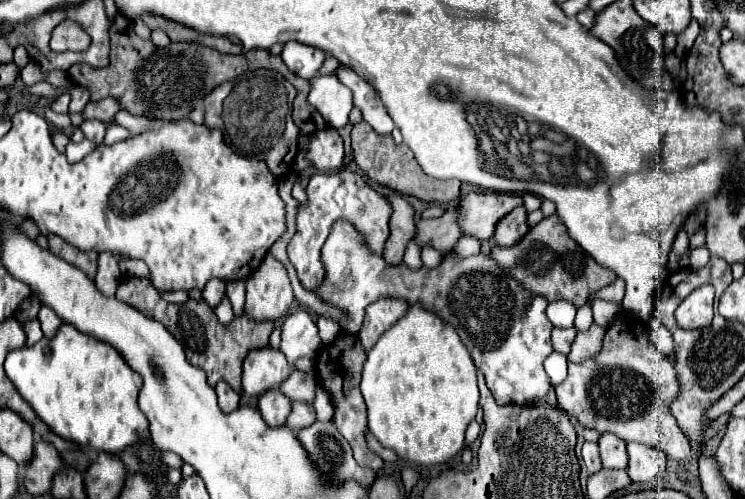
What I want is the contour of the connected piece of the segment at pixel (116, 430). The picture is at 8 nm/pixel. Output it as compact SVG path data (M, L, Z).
M64 322L54 338L42 338L30 348L10 352L4 370L20 396L64 440L118 454L148 430L148 420L138 408L140 374L128 368L110 344L78 332L72 324Z

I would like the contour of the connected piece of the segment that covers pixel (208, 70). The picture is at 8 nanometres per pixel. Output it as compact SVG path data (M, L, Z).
M116 16L114 26L110 28L110 64L106 68L92 68L88 64L74 64L68 74L72 82L88 88L90 100L102 100L106 96L112 96L122 102L122 108L130 114L154 114L162 118L164 122L178 122L188 116L188 112L202 100L204 94L220 86L222 82L234 80L242 72L248 70L274 70L280 72L290 84L296 88L296 98L292 104L292 120L300 128L302 134L316 132L316 124L312 118L314 110L308 106L306 96L310 90L310 82L292 74L280 56L268 54L268 50L250 50L246 54L230 56L220 54L218 50L204 48L200 44L188 44L188 42L172 42L168 48L156 48L150 40L144 42L134 34L132 22L128 22L124 16Z

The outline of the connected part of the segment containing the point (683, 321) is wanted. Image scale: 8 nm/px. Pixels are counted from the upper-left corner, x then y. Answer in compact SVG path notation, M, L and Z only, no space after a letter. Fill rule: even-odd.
M710 284L696 288L676 310L678 326L686 330L708 326L712 322L712 302L714 290Z

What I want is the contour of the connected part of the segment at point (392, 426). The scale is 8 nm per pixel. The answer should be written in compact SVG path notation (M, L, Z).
M410 306L408 314L404 314L396 326L380 336L380 340L368 352L360 390L368 408L370 432L380 440L382 446L392 448L400 458L422 466L434 466L454 458L464 448L464 432L478 410L476 366L468 350L448 322L422 306Z

